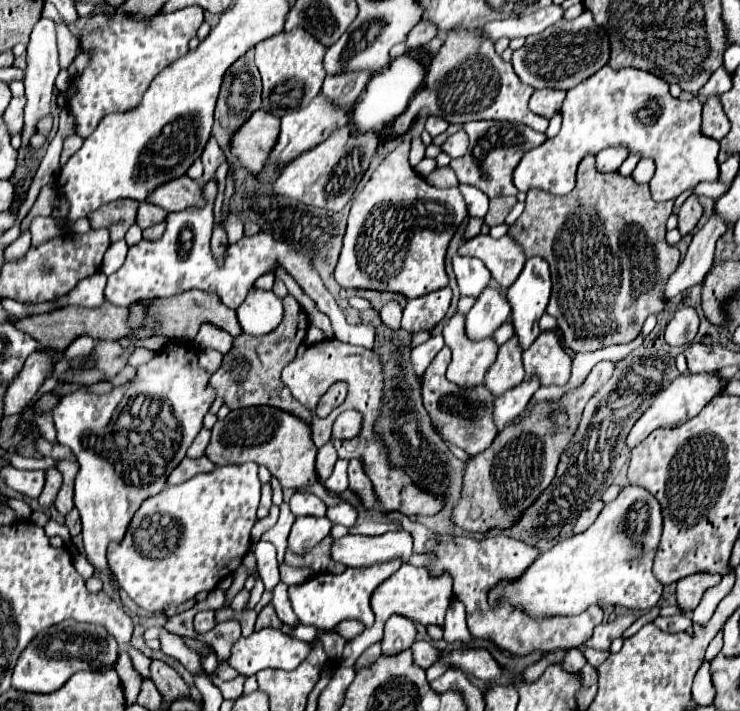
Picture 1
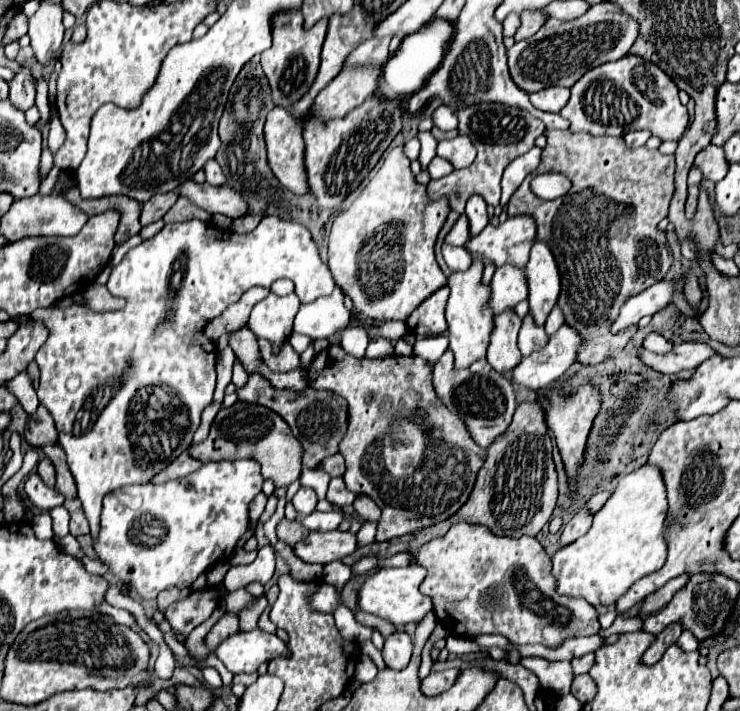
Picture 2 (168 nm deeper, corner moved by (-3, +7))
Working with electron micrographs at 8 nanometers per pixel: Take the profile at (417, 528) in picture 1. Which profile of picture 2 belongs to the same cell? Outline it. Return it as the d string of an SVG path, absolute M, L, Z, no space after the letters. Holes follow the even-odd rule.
M459 522L445 536L423 544L417 562L427 570L421 590L431 598L439 624L453 636L499 634L515 646L545 644L557 648L571 636L599 632L595 608L555 590L551 558L533 536L493 536L485 526Z

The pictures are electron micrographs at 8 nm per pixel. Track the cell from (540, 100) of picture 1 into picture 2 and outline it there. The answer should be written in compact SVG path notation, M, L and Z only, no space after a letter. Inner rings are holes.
M563 86L543 88L539 92L529 94L529 100L531 100L531 104L537 110L543 110L543 112L561 112L561 108L569 100L569 88L563 88Z

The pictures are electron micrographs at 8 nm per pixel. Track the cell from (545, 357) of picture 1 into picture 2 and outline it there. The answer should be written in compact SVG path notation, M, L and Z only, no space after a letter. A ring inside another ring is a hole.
M527 314L523 318L523 326L519 332L519 350L523 356L529 356L535 348L543 348L547 344L547 332L543 330L543 326L535 326L531 314Z

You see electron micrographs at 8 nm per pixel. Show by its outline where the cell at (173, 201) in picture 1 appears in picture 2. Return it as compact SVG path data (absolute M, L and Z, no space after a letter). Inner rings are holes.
M189 180L179 188L179 194L187 196L193 204L209 214L223 214L233 220L249 214L247 202L243 202L243 196L231 190L231 186L209 186L207 182L195 184Z

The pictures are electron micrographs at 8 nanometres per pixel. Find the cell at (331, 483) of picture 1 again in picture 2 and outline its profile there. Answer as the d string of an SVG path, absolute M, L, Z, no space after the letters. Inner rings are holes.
M331 478L329 482L329 490L327 490L327 500L339 508L345 508L349 504L353 504L355 500L355 494L351 494L347 488L345 488L345 482L343 478Z

